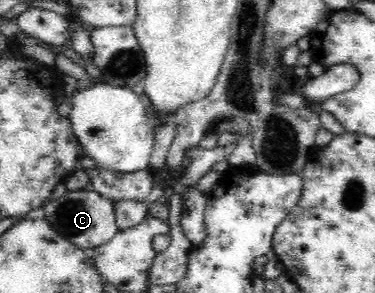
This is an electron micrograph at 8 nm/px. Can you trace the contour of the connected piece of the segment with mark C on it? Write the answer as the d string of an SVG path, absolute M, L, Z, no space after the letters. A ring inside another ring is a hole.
M96 190L68 191L66 195L46 201L42 216L67 241L90 252L91 249L108 243L117 235L119 229L115 216L114 202L100 195Z

